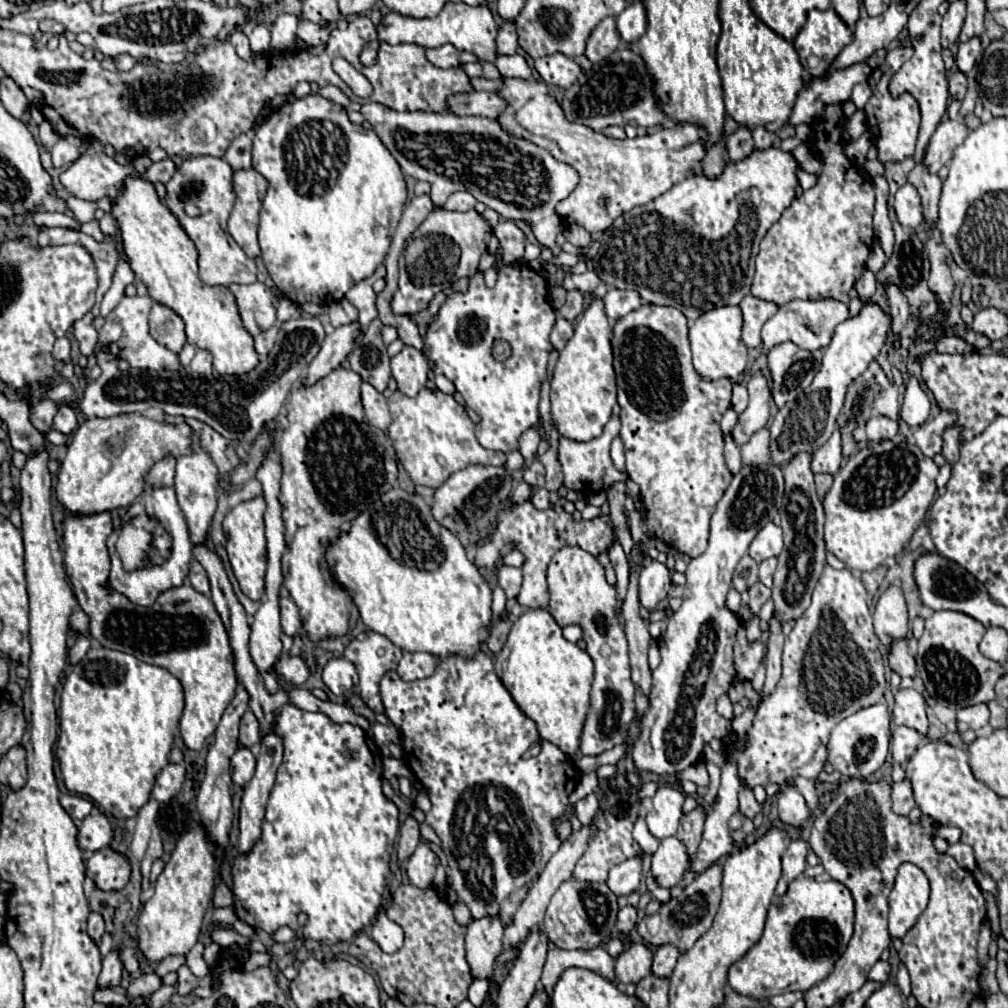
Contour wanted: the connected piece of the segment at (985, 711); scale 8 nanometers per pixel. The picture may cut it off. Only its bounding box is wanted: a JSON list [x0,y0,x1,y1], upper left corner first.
[957,703,989,733]

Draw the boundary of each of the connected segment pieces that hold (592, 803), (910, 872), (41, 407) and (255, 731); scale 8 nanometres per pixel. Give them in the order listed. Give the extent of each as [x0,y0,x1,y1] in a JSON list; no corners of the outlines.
[[575,793,599,825],[889,863,929,937],[31,399,57,433],[239,709,259,747]]

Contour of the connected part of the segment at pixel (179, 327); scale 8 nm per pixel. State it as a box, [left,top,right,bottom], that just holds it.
[149,301,185,353]

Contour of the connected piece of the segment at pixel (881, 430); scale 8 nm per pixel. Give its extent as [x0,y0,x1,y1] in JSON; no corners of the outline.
[867,415,899,441]

